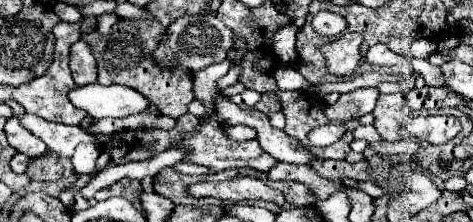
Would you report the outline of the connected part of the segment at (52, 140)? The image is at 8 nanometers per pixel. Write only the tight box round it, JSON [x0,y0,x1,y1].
[17,112,93,158]

